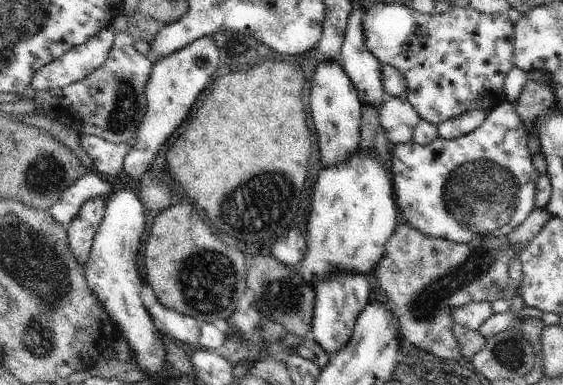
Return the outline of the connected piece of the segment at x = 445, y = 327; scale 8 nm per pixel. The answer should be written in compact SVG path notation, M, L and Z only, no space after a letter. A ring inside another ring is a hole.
M399 220L393 237L385 245L383 259L377 263L373 271L373 279L377 287L385 292L385 297L391 305L391 311L397 315L397 325L406 343L419 347L419 351L441 357L441 359L459 359L462 357L453 327L453 311L467 303L494 302L501 298L501 291L505 283L510 280L509 267L515 260L515 245L507 241L508 235L495 237L495 235L473 235L470 243L455 243L443 237L429 237L421 231L413 229L407 221Z

